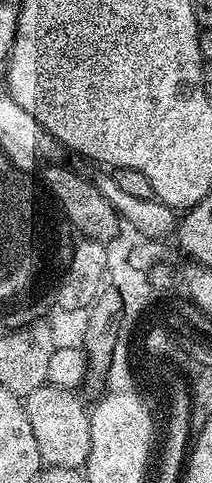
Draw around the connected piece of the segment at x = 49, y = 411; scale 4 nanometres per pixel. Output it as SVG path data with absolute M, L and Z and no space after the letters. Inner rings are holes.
M44 385L24 398L25 412L34 438L37 439L41 461L49 467L83 467L90 450L89 411L76 394L67 388Z

